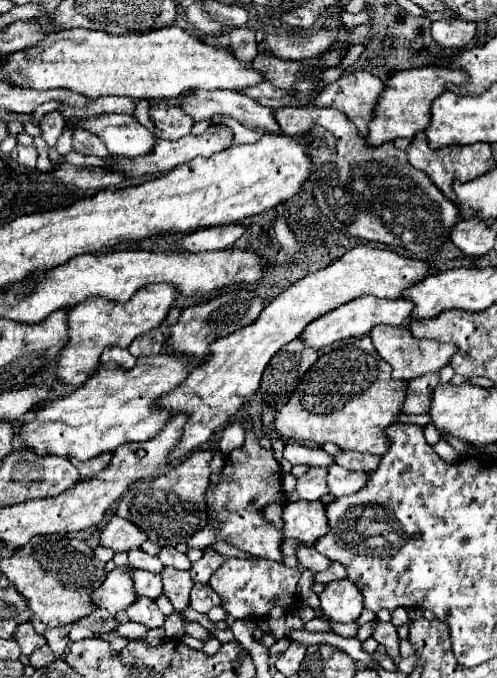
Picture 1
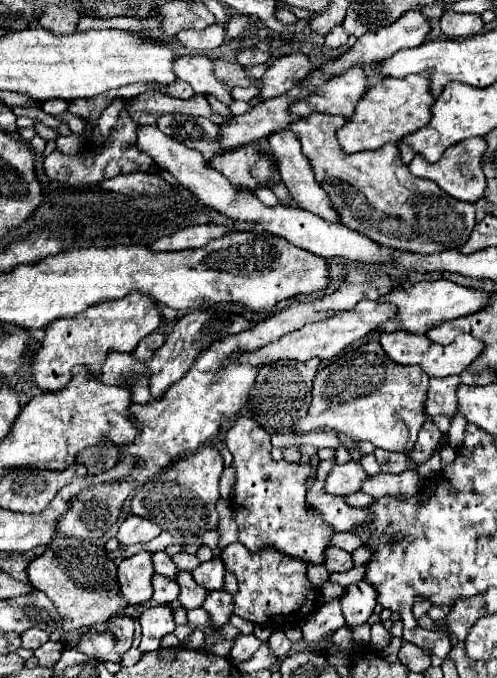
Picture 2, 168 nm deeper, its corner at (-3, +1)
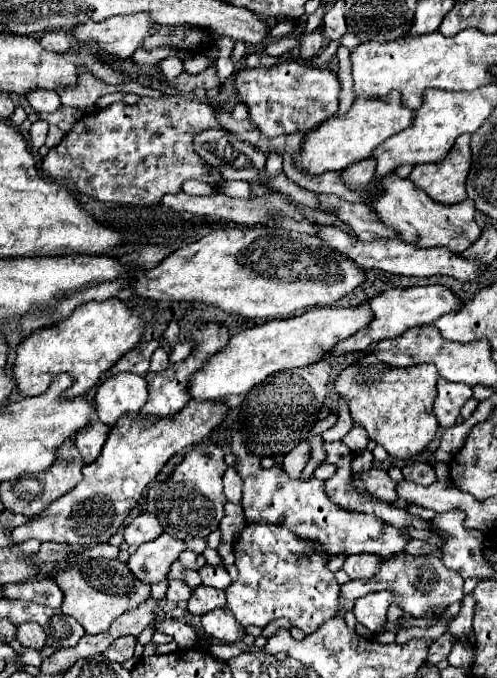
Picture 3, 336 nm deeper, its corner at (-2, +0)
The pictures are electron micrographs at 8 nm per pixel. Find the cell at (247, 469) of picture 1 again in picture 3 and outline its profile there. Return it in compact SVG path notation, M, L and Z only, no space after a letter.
M236 430L232 434L232 444L230 444L232 454L236 456L236 472L244 480L244 514L246 522L270 522L276 526L286 526L292 530L298 538L306 542L320 544L324 548L326 560L338 558L338 556L350 556L350 554L378 554L378 556L390 556L398 554L404 550L408 536L404 536L400 530L394 526L382 522L376 516L368 514L354 514L348 510L342 510L340 506L334 506L326 492L324 492L324 482L318 478L302 480L302 478L288 478L284 466L272 466L272 468L262 468L260 458L254 458L250 450L246 450L246 442L242 442L242 432Z

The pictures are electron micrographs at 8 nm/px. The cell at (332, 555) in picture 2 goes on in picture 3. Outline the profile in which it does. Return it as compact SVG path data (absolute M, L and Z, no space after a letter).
M354 554L348 556L342 570L350 576L350 578L370 578L378 572L380 568L380 556L376 554Z

